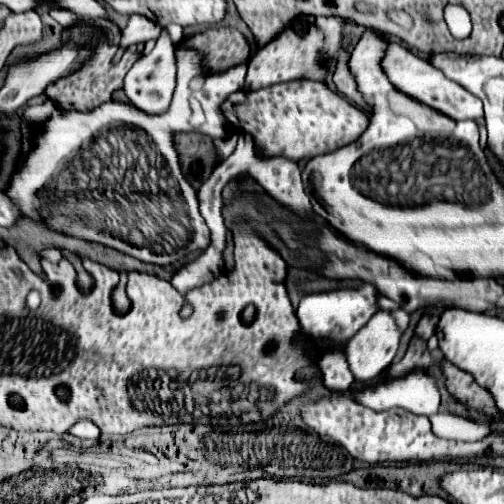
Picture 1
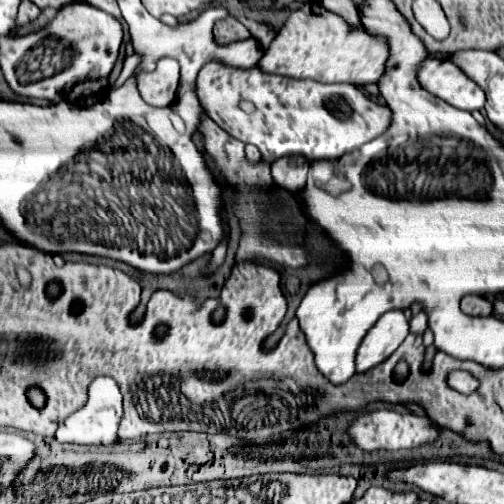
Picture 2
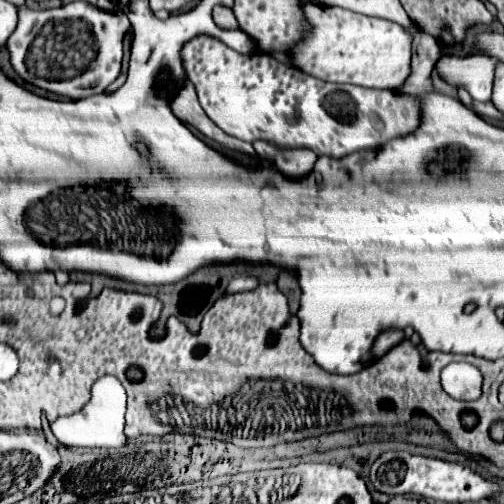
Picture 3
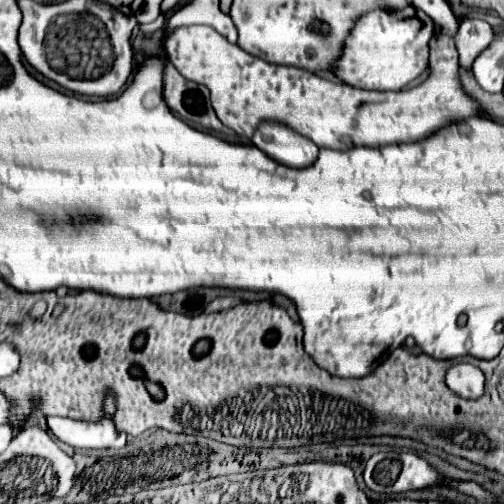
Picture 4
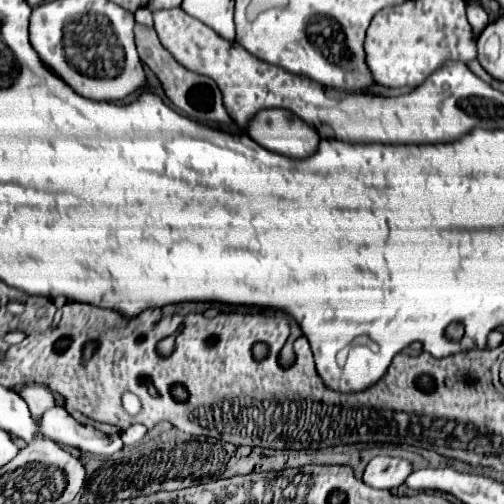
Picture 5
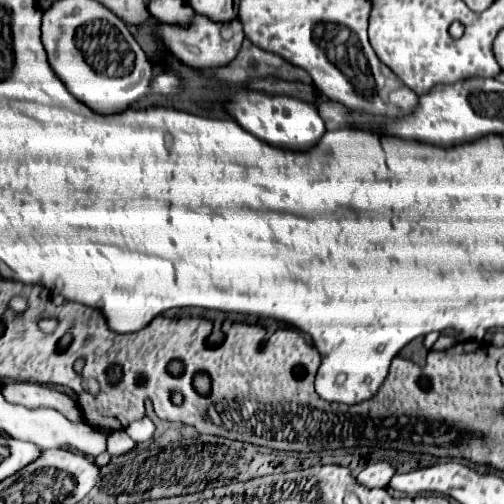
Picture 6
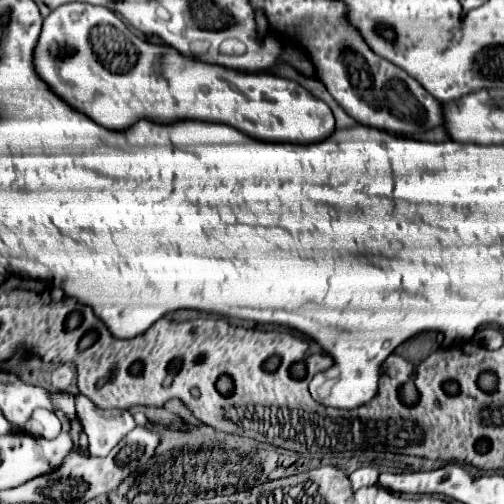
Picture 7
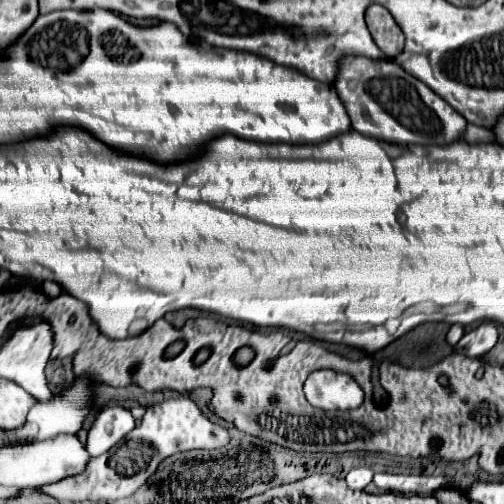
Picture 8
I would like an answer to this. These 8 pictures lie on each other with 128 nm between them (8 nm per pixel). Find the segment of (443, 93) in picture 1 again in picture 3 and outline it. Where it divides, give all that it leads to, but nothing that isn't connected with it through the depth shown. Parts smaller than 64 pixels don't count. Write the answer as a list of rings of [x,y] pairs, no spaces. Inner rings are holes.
[[[442,56],[438,60],[438,72],[452,86],[464,86],[474,100],[488,102],[492,96],[494,70],[500,60],[494,56]]]

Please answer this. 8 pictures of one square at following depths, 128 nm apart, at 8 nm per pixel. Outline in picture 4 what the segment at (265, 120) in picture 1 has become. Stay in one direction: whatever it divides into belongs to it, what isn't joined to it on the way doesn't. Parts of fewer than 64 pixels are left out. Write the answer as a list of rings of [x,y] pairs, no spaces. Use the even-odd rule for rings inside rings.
[[[180,26],[174,28],[164,42],[164,50],[168,60],[176,66],[180,74],[184,74],[188,80],[194,80],[198,84],[208,86],[212,92],[212,108],[216,108],[216,114],[220,120],[232,128],[238,136],[250,138],[256,130],[256,126],[264,120],[276,120],[284,122],[302,136],[310,138],[320,148],[332,148],[332,150],[348,150],[356,146],[386,146],[386,144],[404,144],[404,142],[418,142],[426,136],[432,136],[434,132],[456,124],[460,120],[466,120],[470,116],[486,116],[484,108],[476,98],[472,98],[460,82],[460,64],[458,64],[458,52],[454,46],[454,40],[446,34],[438,34],[430,40],[430,76],[416,88],[410,90],[398,90],[398,92],[370,92],[362,88],[354,88],[348,84],[336,84],[322,76],[310,74],[306,70],[294,68],[294,66],[278,66],[268,64],[266,60],[260,60],[248,52],[244,52],[240,46],[230,44],[224,36],[220,36],[210,26]]]

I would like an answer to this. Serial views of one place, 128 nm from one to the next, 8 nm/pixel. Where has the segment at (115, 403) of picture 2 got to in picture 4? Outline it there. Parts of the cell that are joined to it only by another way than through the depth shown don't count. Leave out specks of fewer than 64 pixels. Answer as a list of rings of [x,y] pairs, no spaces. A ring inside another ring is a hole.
[[[114,400],[104,404],[106,416],[100,422],[80,422],[62,416],[48,416],[50,432],[64,444],[74,448],[122,448],[126,444],[126,436],[118,438],[118,430],[112,422]]]

